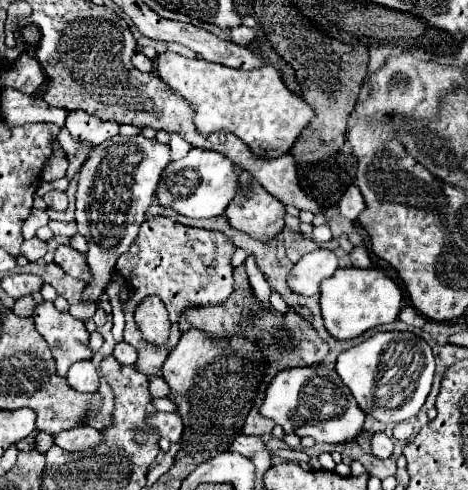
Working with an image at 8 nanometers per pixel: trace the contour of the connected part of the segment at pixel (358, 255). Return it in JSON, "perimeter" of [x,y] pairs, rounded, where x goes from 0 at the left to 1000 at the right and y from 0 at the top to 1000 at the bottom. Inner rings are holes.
{"perimeter":[[[754,506],[750,535],[759,547],[793,547],[793,527],[788,527],[780,506]]]}

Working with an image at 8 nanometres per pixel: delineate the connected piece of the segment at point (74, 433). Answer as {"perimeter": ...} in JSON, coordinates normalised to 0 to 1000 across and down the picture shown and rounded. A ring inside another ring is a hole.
{"perimeter":[[[165,869],[165,873],[135,878],[135,882],[118,886],[118,906],[126,914],[152,918],[152,922],[203,910],[212,902],[216,902],[216,886],[212,886],[212,878],[203,878],[194,869]]]}

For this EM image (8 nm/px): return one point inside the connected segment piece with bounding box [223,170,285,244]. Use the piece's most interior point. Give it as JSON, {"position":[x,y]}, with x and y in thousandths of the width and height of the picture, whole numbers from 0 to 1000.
{"position":[543,431]}

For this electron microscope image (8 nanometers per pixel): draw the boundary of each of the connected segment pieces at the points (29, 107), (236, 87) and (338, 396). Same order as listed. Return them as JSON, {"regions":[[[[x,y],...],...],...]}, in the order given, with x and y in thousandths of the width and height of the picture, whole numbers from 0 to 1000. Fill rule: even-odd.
{"regions":[[[[11,180],[2,188],[2,229],[6,245],[24,257],[58,253],[58,249],[113,249],[122,257],[139,257],[143,224],[105,216],[92,200],[71,200],[58,192],[41,192],[28,180]]],[[[348,106],[331,127],[335,155],[374,188],[387,188],[395,204],[421,220],[417,253],[425,269],[494,269],[515,282],[553,322],[588,322],[613,314],[643,265],[673,237],[647,200],[622,192],[609,180],[588,139],[498,143],[442,122],[408,122],[374,106]]],[[[694,747],[600,755],[571,784],[553,845],[596,865],[609,886],[665,890],[673,894],[673,902],[690,906],[733,906],[759,898],[780,857],[776,837],[763,829],[746,792],[729,780],[724,763]]]]}

